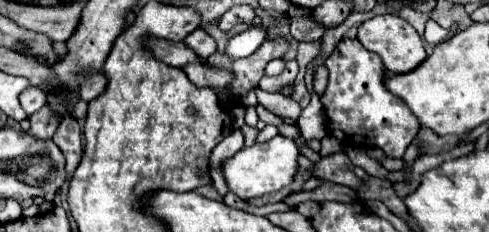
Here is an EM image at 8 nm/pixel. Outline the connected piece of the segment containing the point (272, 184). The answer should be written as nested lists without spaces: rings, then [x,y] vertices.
[[[277,134],[275,138],[271,138],[263,144],[255,144],[251,148],[241,148],[233,158],[225,160],[223,176],[227,180],[227,186],[239,198],[255,198],[255,196],[271,194],[285,186],[291,186],[295,180],[295,174],[299,170],[297,158],[299,158],[299,146],[295,144],[295,140]]]

